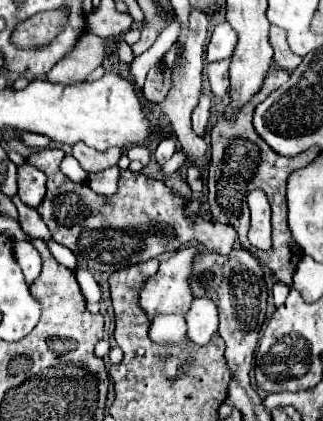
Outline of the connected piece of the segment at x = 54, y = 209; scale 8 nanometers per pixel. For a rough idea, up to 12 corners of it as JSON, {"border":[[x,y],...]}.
{"border":[[125,169],[107,199],[47,175],[37,211],[87,269],[115,273],[197,241],[227,255],[233,225],[185,217],[185,199]]}

